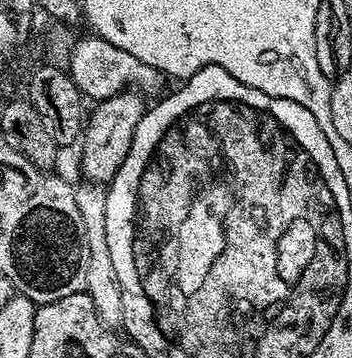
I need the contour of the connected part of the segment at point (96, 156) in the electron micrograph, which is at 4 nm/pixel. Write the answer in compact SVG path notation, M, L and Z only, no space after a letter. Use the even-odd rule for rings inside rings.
M127 90L107 100L99 100L93 105L94 113L89 113L80 137L82 144L82 172L87 181L98 186L109 185L118 173L118 168L128 158L128 150L132 146L132 138L136 134L136 126L140 126L144 111L144 100L137 91Z

